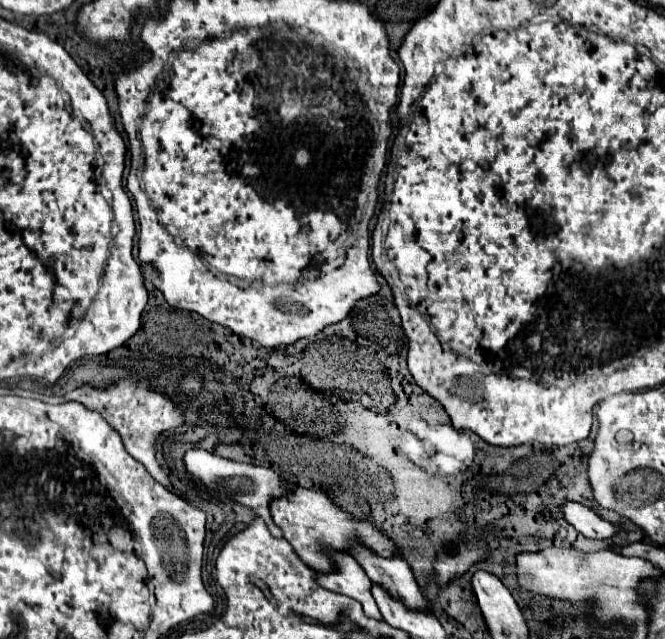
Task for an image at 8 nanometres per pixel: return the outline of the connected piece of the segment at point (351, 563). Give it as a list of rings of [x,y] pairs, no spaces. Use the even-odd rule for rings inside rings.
[[[347,555],[345,559],[341,559],[341,571],[327,573],[327,575],[319,573],[317,579],[325,589],[347,595],[351,599],[357,599],[363,605],[363,611],[367,617],[383,621],[383,617],[377,609],[377,603],[371,595],[371,581],[355,557]]]

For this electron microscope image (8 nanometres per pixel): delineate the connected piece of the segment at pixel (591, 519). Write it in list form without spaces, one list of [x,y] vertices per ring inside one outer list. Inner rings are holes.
[[[565,503],[563,505],[565,519],[585,537],[589,539],[609,539],[617,535],[621,529],[603,517],[599,517],[595,511],[579,505],[579,503]]]

